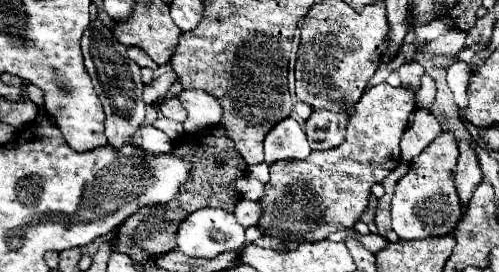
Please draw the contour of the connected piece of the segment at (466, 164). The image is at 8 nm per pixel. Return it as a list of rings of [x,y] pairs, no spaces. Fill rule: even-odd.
[[[460,141],[460,159],[458,159],[458,173],[456,173],[456,189],[462,199],[462,207],[468,205],[468,199],[472,197],[472,191],[476,189],[476,183],[482,179],[480,161],[470,141]]]

